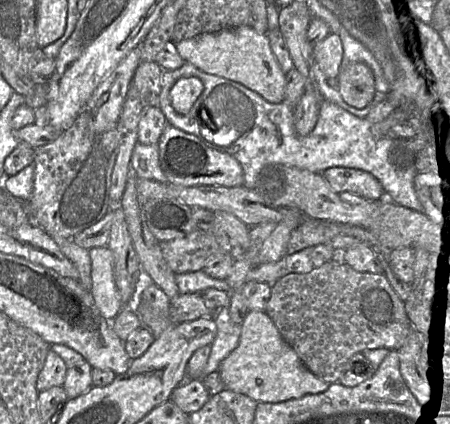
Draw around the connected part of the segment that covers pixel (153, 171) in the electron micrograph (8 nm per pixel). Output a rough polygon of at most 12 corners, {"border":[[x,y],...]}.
{"border":[[137,142],[130,166],[138,178],[167,182],[158,143]]}

